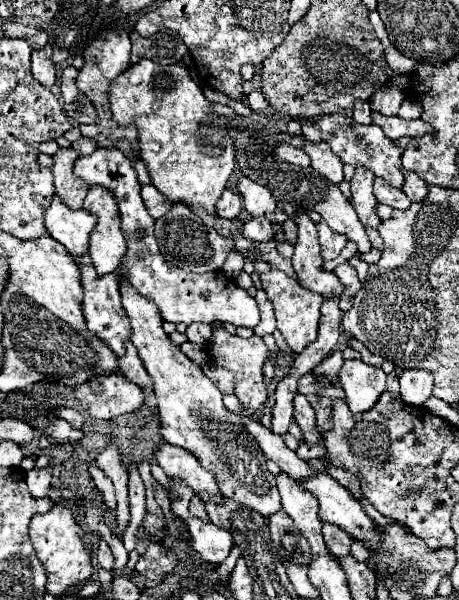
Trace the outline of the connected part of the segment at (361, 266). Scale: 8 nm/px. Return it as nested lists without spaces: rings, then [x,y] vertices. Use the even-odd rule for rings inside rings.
[[[356,253],[354,257],[350,257],[350,261],[348,261],[350,265],[354,265],[354,269],[358,271],[358,277],[360,277],[360,281],[364,283],[366,281],[366,277],[368,277],[368,269],[370,269],[370,263],[366,263],[364,259],[362,259],[362,253]]]

